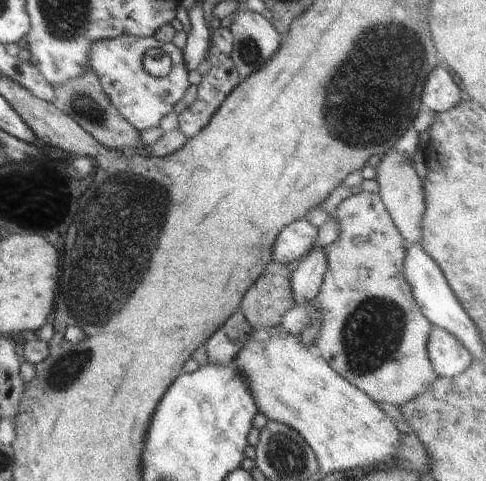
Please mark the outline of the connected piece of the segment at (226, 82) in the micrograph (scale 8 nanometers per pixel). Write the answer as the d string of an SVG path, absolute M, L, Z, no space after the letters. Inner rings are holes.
M220 27L214 30L210 39L210 48L206 56L206 59L211 63L211 67L202 75L202 81L200 81L198 85L198 97L194 103L192 103L186 111L178 115L178 130L180 130L180 133L186 135L188 141L190 141L202 127L208 124L208 121L212 119L214 113L216 113L220 105L226 100L226 97L243 81L243 79L240 79L240 75L236 73L236 69L234 69L232 63L232 47L233 36L229 28Z

